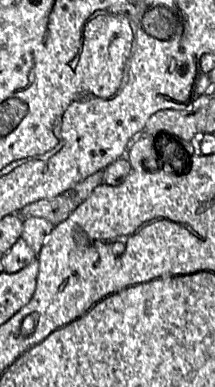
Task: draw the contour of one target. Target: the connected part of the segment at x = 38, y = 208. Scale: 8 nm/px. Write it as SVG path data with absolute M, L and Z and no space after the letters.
M64 193L51 199L41 199L30 203L17 214L20 214L23 219L45 218L56 226L65 221L79 205L73 200L72 193Z

